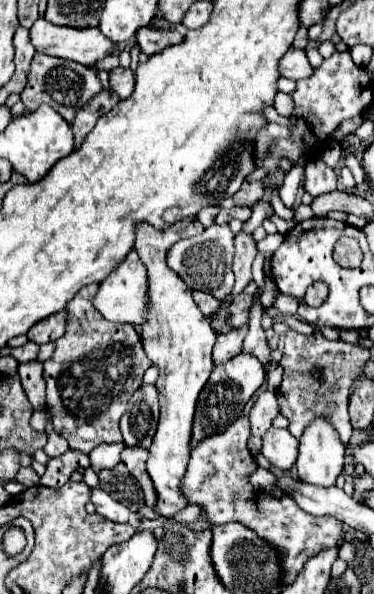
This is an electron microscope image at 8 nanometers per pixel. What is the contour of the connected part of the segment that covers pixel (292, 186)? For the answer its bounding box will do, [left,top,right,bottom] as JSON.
[280,166,304,208]

